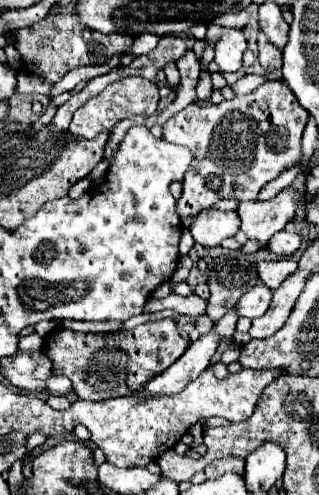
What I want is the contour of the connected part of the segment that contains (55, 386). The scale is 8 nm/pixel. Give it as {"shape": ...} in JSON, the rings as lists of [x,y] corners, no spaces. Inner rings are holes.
{"shape":[[[53,374],[47,380],[47,388],[53,394],[69,394],[69,392],[73,392],[71,382],[65,376],[53,376]]]}

